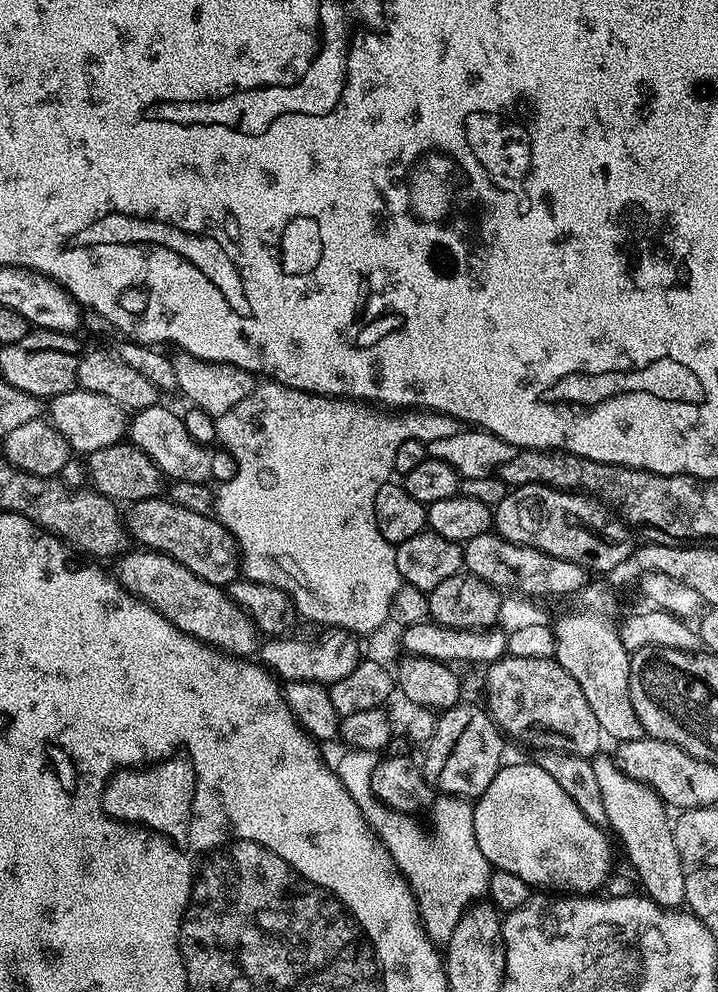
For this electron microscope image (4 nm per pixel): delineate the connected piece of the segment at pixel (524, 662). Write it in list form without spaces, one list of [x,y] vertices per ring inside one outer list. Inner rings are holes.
[[[506,654],[501,660],[495,660],[494,663],[487,665],[486,672],[488,672],[488,677],[484,680],[484,688],[488,691],[486,711],[505,737],[511,738],[513,736],[514,739],[529,744],[532,750],[569,752],[572,756],[583,756],[585,758],[595,757],[601,751],[602,733],[598,726],[598,718],[594,718],[594,710],[590,710],[590,702],[586,702],[586,694],[582,694],[582,686],[578,686],[578,682],[574,682],[574,678],[570,678],[570,674],[566,674],[566,670],[562,670],[562,666],[555,658],[518,658]]]

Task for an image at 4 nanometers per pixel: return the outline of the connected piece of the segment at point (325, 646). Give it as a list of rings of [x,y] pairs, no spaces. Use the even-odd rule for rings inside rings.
[[[328,628],[321,632],[324,633],[317,640],[265,639],[258,649],[259,663],[284,682],[297,680],[330,686],[338,682],[338,678],[346,678],[362,659],[360,644],[356,641],[359,639],[345,628]]]

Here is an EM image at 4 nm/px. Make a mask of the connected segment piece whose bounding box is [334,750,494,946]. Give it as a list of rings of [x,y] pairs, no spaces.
[[[355,750],[345,753],[334,764],[336,775],[342,786],[346,786],[354,802],[358,802],[364,817],[368,819],[368,827],[384,843],[401,876],[412,887],[426,934],[433,944],[447,945],[450,934],[454,934],[454,926],[458,926],[465,909],[487,893],[494,871],[482,850],[478,850],[478,838],[474,834],[473,805],[458,796],[441,795],[433,799],[430,805],[432,832],[427,832],[416,821],[415,815],[396,812],[372,795],[373,753]]]

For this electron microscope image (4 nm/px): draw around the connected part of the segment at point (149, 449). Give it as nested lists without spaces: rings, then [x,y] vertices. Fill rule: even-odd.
[[[157,402],[146,410],[135,413],[130,420],[130,440],[142,449],[157,464],[169,481],[208,484],[212,479],[212,456],[209,449],[186,434],[183,415],[179,411],[171,412]]]

